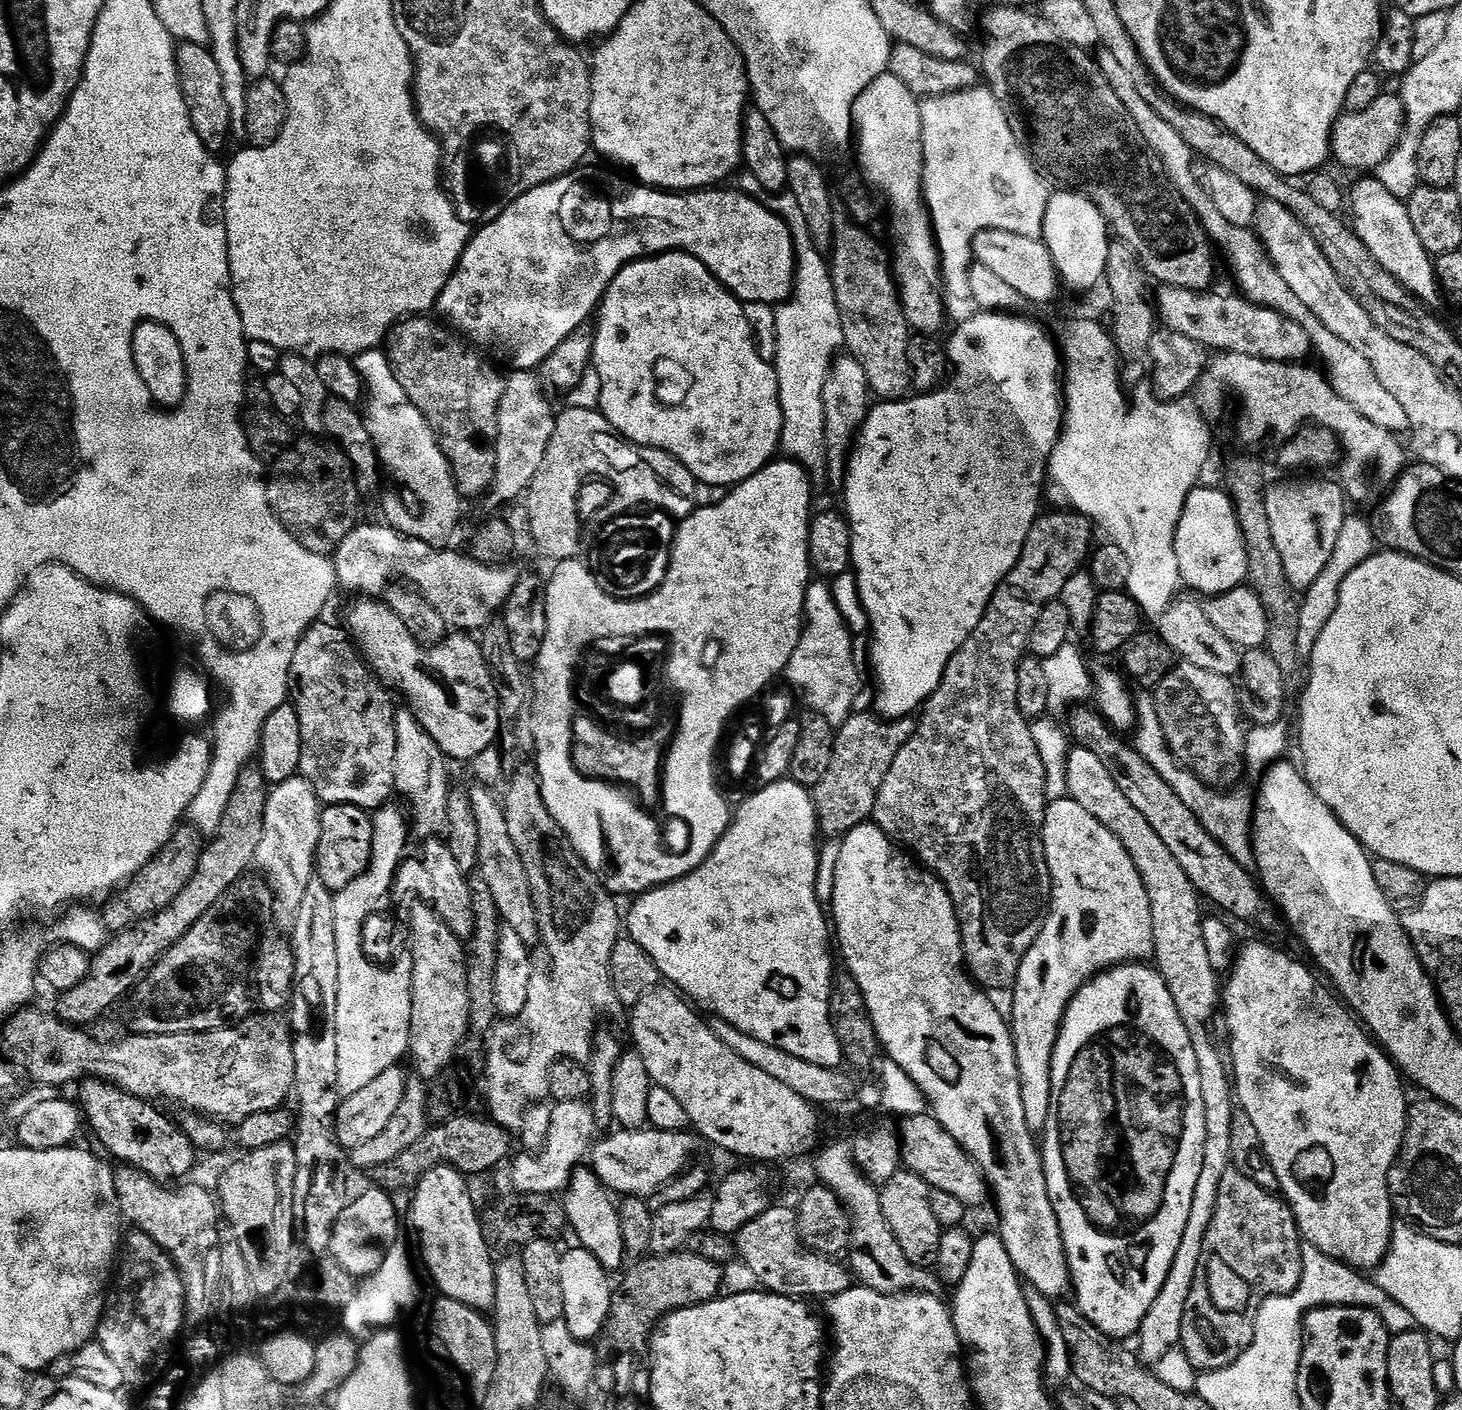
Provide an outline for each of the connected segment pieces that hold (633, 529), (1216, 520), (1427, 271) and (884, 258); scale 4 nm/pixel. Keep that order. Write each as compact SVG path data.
M636 510L609 520L599 529L600 537L592 548L592 560L590 559L590 567L598 586L616 600L642 600L645 596L656 593L672 565L672 543L676 541L677 527L677 521L663 510Z
M1197 486L1186 498L1182 518L1174 538L1180 579L1205 597L1220 596L1241 587L1248 578L1248 555L1238 526L1236 507L1227 491Z
M1368 178L1357 179L1360 181L1352 188L1351 219L1354 221L1358 238L1366 242L1370 254L1374 254L1382 268L1394 274L1394 278L1398 278L1398 282L1406 286L1406 290L1410 290L1413 296L1417 296L1425 304L1435 305L1436 296L1438 300L1438 285L1434 260L1429 256L1426 246L1422 246L1422 241L1410 223L1407 203L1390 194L1390 190L1386 190L1380 180L1364 179Z
M851 222L837 227L832 234L830 249L830 267L834 298L838 302L838 314L842 318L842 334L847 355L856 357L863 363L868 379L868 387L876 392L881 401L903 400L913 391L910 378L910 362L906 362L906 346L910 335L910 325L904 316L904 305L900 303L898 281L894 275L894 264L887 252L874 237L871 231Z

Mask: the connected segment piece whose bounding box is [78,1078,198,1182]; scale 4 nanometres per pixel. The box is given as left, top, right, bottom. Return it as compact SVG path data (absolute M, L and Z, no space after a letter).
M88 1078L79 1085L80 1097L78 1103L82 1109L82 1115L87 1127L92 1127L94 1135L100 1139L100 1144L113 1156L113 1161L129 1168L136 1168L140 1172L145 1172L150 1178L161 1182L180 1182L192 1172L192 1167L196 1164L198 1149L192 1145L190 1138L180 1128L175 1119L163 1116L158 1109L148 1100L139 1100L136 1096L131 1096L123 1088L112 1082L105 1082L97 1078Z

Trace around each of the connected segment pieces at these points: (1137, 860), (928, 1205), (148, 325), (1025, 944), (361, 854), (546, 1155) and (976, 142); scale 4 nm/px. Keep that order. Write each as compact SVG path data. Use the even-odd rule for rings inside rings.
M1073 747L1068 753L1065 776L1068 783L1067 795L1120 839L1146 886L1146 894L1150 898L1150 922L1154 926L1154 964L1160 969L1166 986L1170 986L1170 998L1174 998L1174 1006L1178 1006L1178 1018L1182 1018L1182 1026L1186 1026L1190 1034L1190 1046L1194 1046L1194 1058L1198 1058L1198 1078L1202 1078L1206 1142L1202 1174L1198 1174L1194 1206L1190 1206L1190 1222L1186 1224L1168 1281L1154 1300L1154 1306L1146 1314L1138 1333L1140 1359L1145 1362L1158 1362L1179 1345L1186 1302L1190 1302L1190 1294L1197 1287L1198 1277L1202 1272L1204 1239L1214 1218L1218 1188L1222 1186L1222 1176L1232 1167L1230 1122L1234 1122L1238 1104L1234 1099L1234 1080L1230 1075L1225 1053L1224 1056L1220 1053L1221 1045L1211 1029L1222 1004L1222 980L1213 966L1210 966L1209 951L1206 950L1202 934L1206 912L1200 909L1202 897L1199 890L1190 882L1177 859L1170 854L1169 847L1162 842L1150 823L1146 822L1141 811L1122 794L1121 787L1114 782L1110 771L1106 770L1102 758L1085 748Z
M901 1170L897 1176L890 1178L890 1182L883 1185L880 1193L884 1217L894 1230L902 1250L906 1250L906 1258L926 1269L935 1265L945 1233L934 1214L933 1195L934 1189L918 1173L911 1170Z
M136 316L136 320L132 320L132 332L128 332L128 356L132 356L136 380L140 380L140 384L144 384L144 392L148 392L148 408L152 408L156 416L165 416L178 400L176 372L188 373L188 352L184 352L184 344L180 344L176 328L172 328L168 320L160 320L160 316Z
M1052 511L1056 512L1050 513L1049 516L1041 514L1032 523L1032 529L1022 546L1022 554L1018 558L1018 562L1010 570L1010 574L1006 574L1004 581L996 587L995 594L992 595L986 606L986 614L982 614L978 626L974 626L974 630L970 634L970 638L966 638L966 642L962 642L962 646L954 654L954 658L950 658L950 662L946 666L946 674L942 678L938 690L934 690L934 694L919 713L914 738L910 738L910 742L906 742L906 746L902 746L902 750L898 750L898 758L894 758L894 766L890 766L890 774L886 774L886 782L882 782L876 809L872 811L872 820L887 836L915 853L919 863L928 871L935 872L947 885L962 921L964 963L967 971L977 984L988 990L993 990L992 988L1011 989L1015 985L1022 962L1026 958L1030 946L1034 946L1034 942L1042 934L1052 907L1052 879L1044 849L1044 815L1050 803L1047 798L1047 772L1043 766L1042 756L1038 752L1038 746L1035 745L1032 737L1032 725L1022 714L1022 710L1018 710L1018 666L1029 651L1031 631L1034 630L1034 624L1038 621L1038 616L1043 608L1051 600L1059 597L1066 582L1075 572L1081 571L1082 565L1089 559L1088 543L1092 540L1092 528L1094 529L1093 521L1089 520L1087 516L1080 515L1079 512Z
M329 804L320 814L320 837L316 847L315 879L326 886L326 890L332 893L346 890L350 882L362 875L368 869L368 860L372 857L372 839L374 838L374 826L369 809L359 808L358 806L346 806L345 804Z
M575 1100L574 1102L559 1101L552 1112L552 1129L548 1132L548 1145L544 1152L537 1156L520 1156L511 1161L512 1169L508 1172L508 1180L512 1183L511 1191L529 1196L552 1196L567 1189L572 1181L572 1173L585 1163L597 1143L596 1116L592 1113L591 1103Z
M986 86L967 88L945 96L925 96L920 100L920 113L924 159L921 182L924 184L924 205L935 212L932 230L936 233L936 249L940 251L942 292L946 297L947 311L951 315L953 312L956 318L964 318L974 308L968 273L974 263L974 238L982 230L1010 230L1010 234L1026 234L1026 238L1043 237L1044 217L1038 214L1038 206L1048 203L1049 181L1036 167L1025 145L1018 139L1018 133L1012 129L1005 105Z

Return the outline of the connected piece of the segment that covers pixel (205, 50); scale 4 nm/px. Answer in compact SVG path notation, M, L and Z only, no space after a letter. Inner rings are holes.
M180 42L175 45L175 50L178 82L182 90L182 98L186 102L186 110L190 114L190 122L208 151L220 154L220 151L228 144L232 123L230 122L230 106L226 106L226 98L222 95L222 73L214 63L214 54L211 48L203 44Z

